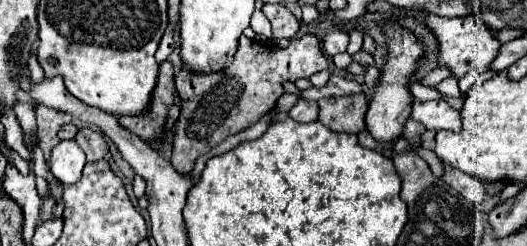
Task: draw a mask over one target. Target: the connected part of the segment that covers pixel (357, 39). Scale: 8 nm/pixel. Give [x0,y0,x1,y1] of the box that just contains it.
[347,30,364,55]

